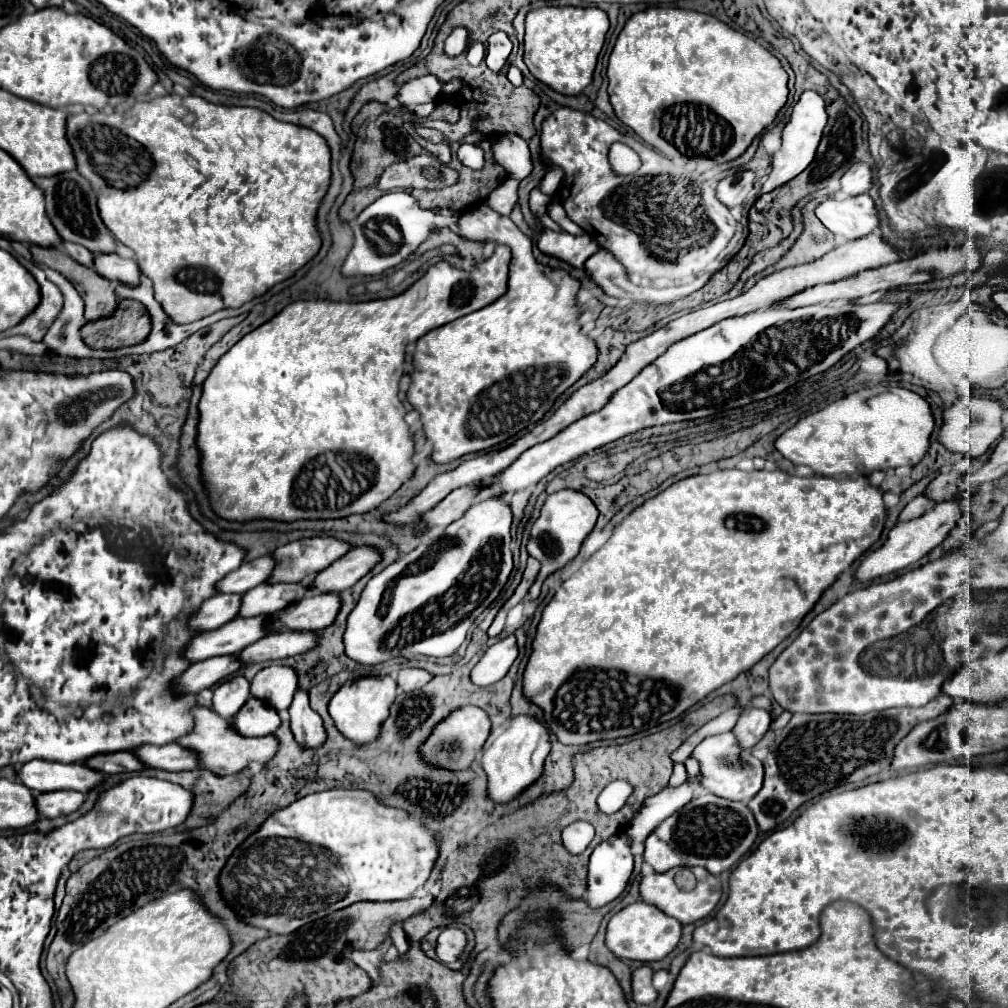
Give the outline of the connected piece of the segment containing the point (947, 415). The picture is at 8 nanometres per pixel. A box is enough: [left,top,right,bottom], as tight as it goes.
[938,395,1004,459]

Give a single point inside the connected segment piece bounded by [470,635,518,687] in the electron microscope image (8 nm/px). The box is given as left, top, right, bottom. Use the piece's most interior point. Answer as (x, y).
(495, 663)

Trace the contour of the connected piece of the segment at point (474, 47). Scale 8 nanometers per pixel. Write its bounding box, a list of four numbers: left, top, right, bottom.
[465,41,485,65]

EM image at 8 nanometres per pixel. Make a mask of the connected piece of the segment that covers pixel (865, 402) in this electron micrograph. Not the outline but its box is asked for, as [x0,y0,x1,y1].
[774,387,932,477]

